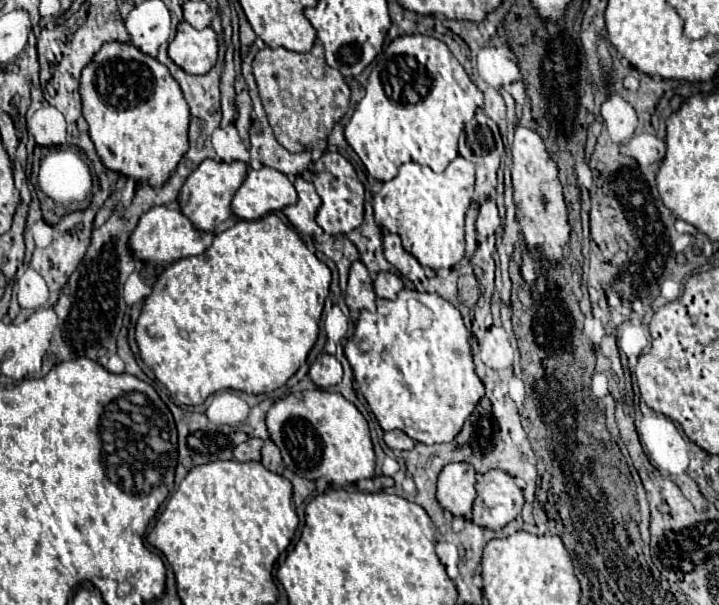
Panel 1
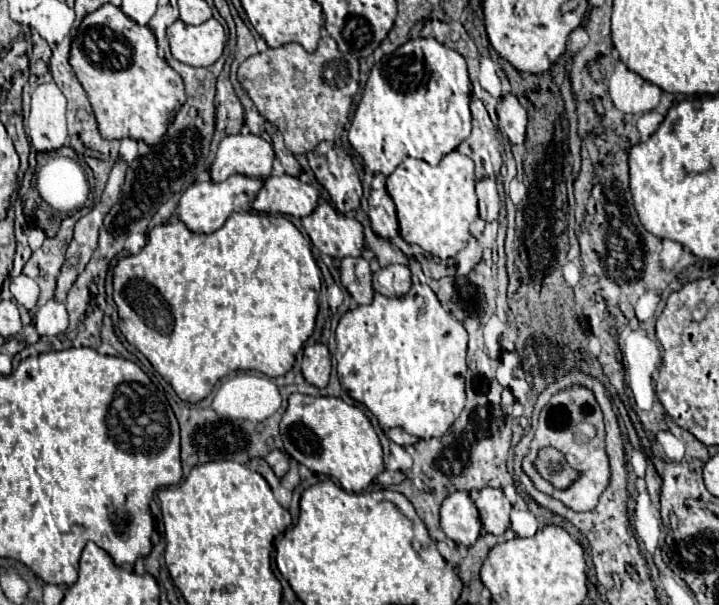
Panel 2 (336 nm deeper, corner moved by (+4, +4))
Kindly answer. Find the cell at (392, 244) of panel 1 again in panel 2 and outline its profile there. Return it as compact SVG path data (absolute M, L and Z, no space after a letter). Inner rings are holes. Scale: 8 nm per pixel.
M384 188L372 190L368 204L370 204L368 216L374 232L386 240L394 238L398 234L398 220L396 220L396 206L390 194Z

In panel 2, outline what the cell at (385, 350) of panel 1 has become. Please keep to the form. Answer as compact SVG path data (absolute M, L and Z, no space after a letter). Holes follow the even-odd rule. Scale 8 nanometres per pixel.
M376 294L372 304L368 306L358 306L356 310L348 310L340 322L338 322L338 328L336 328L336 372L340 376L340 382L342 382L342 388L356 400L356 402L366 402L366 408L376 416L376 420L380 422L382 428L404 428L408 434L412 436L418 436L418 438L442 438L450 424L460 416L462 408L464 408L464 402L466 402L466 394L464 394L464 372L466 372L466 342L468 342L468 334L464 330L464 326L452 316L448 314L442 304L432 298L430 304L418 296L418 294L406 294L406 296L400 296L400 298L388 298L388 296L382 296L382 294Z

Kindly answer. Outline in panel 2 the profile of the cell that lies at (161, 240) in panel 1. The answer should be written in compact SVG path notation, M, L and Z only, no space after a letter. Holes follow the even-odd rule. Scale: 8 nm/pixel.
M234 174L224 182L198 182L192 184L180 198L180 204L176 208L178 218L192 230L192 232L200 232L200 234L210 234L214 230L218 230L226 218L234 212L234 200L246 192L256 196L260 192L264 184L264 178L250 178L250 176L242 176L242 174Z

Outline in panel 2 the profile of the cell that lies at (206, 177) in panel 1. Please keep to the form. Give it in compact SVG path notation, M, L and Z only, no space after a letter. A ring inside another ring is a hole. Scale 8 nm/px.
M234 134L220 142L210 174L214 182L222 182L232 174L268 178L272 162L274 150L268 140L256 134Z

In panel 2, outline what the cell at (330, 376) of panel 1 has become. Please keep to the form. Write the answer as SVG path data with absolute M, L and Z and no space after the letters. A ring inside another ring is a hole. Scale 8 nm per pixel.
M308 344L304 348L304 358L302 358L302 374L308 384L316 388L326 388L328 376L330 376L330 352L324 344Z

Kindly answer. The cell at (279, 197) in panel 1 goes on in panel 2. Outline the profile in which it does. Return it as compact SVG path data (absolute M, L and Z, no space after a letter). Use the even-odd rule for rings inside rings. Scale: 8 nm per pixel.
M270 176L264 180L264 186L252 202L252 208L266 214L304 218L318 206L318 196L318 188L304 184L294 176Z

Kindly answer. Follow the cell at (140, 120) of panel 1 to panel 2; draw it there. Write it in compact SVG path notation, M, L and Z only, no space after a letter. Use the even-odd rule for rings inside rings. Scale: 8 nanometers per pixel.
M102 4L98 10L84 16L72 40L70 66L88 94L102 136L110 140L134 138L134 140L144 140L148 144L158 144L158 140L166 134L166 128L172 124L176 112L182 108L186 100L180 74L166 60L158 56L154 32L148 26L140 26L134 20L130 20L114 4Z

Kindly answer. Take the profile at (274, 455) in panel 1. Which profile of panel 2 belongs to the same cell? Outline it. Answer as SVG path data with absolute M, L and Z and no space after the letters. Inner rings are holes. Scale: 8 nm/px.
M272 450L264 460L268 462L268 466L274 470L274 474L278 478L282 478L288 472L288 454L284 454L280 450Z

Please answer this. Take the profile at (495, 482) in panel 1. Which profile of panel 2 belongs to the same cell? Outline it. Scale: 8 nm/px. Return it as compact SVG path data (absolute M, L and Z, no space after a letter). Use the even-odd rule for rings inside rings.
M484 488L478 494L476 508L480 512L482 528L494 536L502 536L510 528L510 502L496 488Z

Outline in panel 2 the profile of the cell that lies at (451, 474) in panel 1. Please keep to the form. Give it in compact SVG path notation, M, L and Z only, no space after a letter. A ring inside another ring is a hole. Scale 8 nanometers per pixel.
M454 492L444 500L440 508L440 524L444 534L456 544L470 548L478 540L482 524L478 508L470 500L468 492Z

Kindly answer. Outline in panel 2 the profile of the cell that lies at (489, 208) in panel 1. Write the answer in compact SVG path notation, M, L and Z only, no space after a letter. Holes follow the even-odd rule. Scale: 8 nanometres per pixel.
M482 178L476 182L476 194L480 200L480 218L486 222L492 222L498 218L498 212L502 208L496 182L492 178Z

